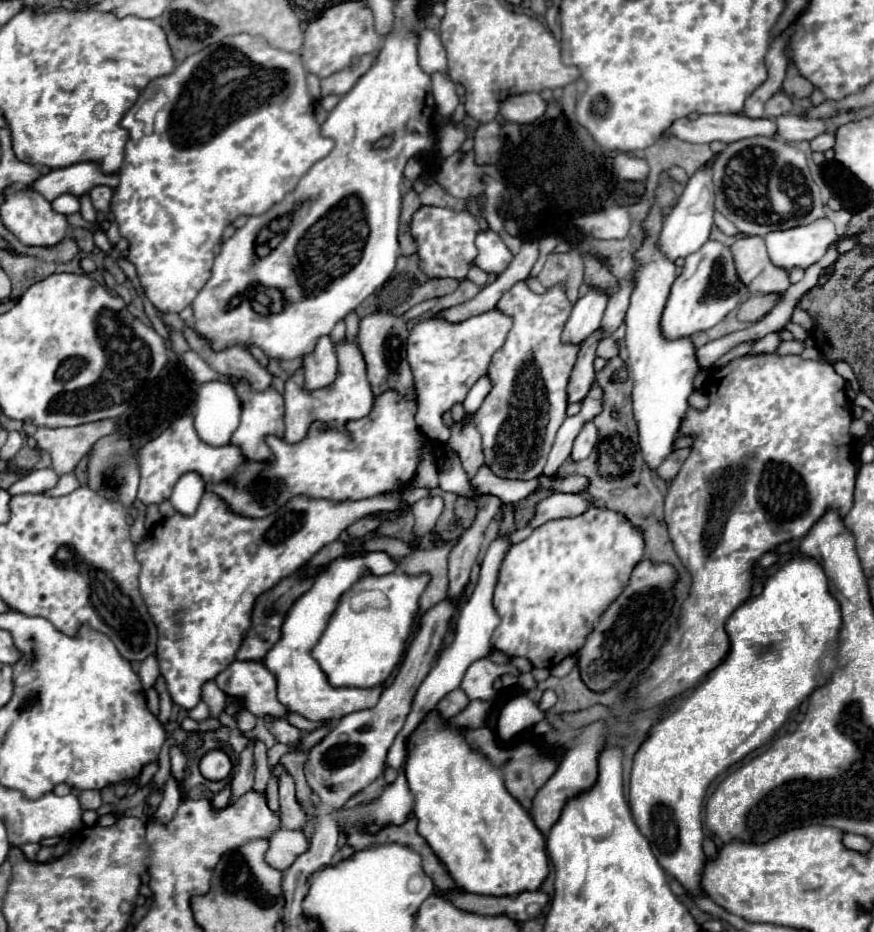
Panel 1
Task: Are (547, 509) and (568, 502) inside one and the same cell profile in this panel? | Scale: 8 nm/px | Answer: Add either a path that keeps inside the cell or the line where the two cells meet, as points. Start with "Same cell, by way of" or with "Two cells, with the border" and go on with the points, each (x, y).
Same cell, by way of (557, 504)

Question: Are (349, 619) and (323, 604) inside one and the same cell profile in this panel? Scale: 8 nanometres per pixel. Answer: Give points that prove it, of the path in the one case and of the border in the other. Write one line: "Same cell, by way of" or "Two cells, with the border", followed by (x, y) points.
Two cells, with the border (331, 618), (334, 614), (334, 611), (337, 611), (339, 602), (341, 602), (341, 598), (345, 594), (350, 593)

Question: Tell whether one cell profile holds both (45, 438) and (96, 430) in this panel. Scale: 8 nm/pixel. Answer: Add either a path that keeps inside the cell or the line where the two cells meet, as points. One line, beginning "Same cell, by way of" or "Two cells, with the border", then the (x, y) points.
Same cell, by way of (69, 436)

